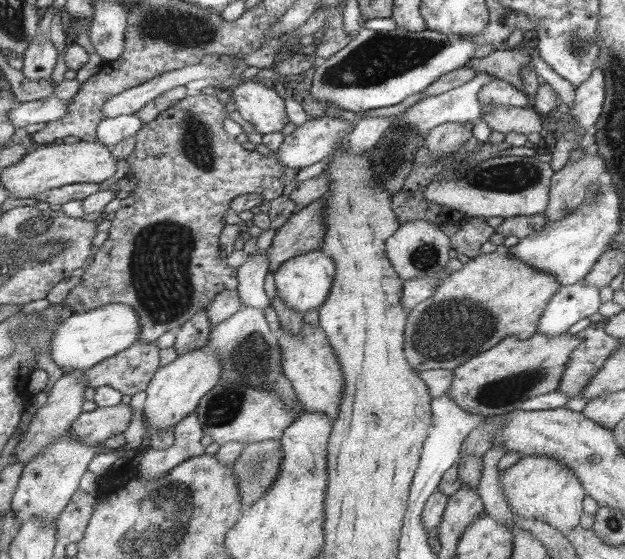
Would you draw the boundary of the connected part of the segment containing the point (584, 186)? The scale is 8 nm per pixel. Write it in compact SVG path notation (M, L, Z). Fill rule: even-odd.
M595 146L586 148L578 160L570 160L553 176L553 190L549 194L549 206L544 211L549 225L556 220L572 215L586 203L590 183L607 176L604 160L598 156Z

